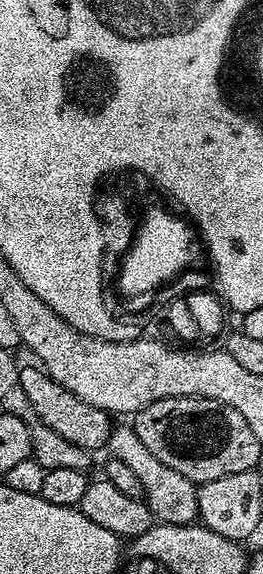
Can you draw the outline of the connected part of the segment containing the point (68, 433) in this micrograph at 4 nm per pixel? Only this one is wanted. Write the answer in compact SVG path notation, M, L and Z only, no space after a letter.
M38 364L20 365L19 375L21 389L24 390L29 404L33 404L33 412L37 412L39 419L49 424L53 432L58 432L65 440L92 452L98 452L99 449L102 451L106 447L113 429L112 415L105 413L101 408L93 408L93 404L85 404L85 400L73 396L69 388L61 388L61 384L57 384L57 380L49 377L46 370Z

